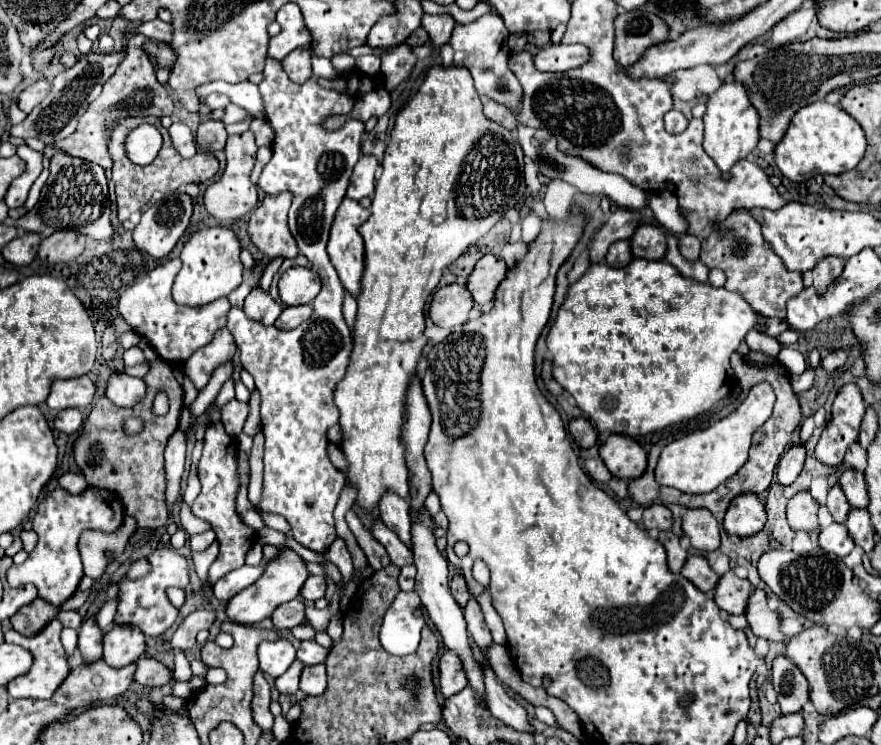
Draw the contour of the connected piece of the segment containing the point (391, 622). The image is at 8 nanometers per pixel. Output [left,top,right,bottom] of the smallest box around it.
[381,592,425,656]

